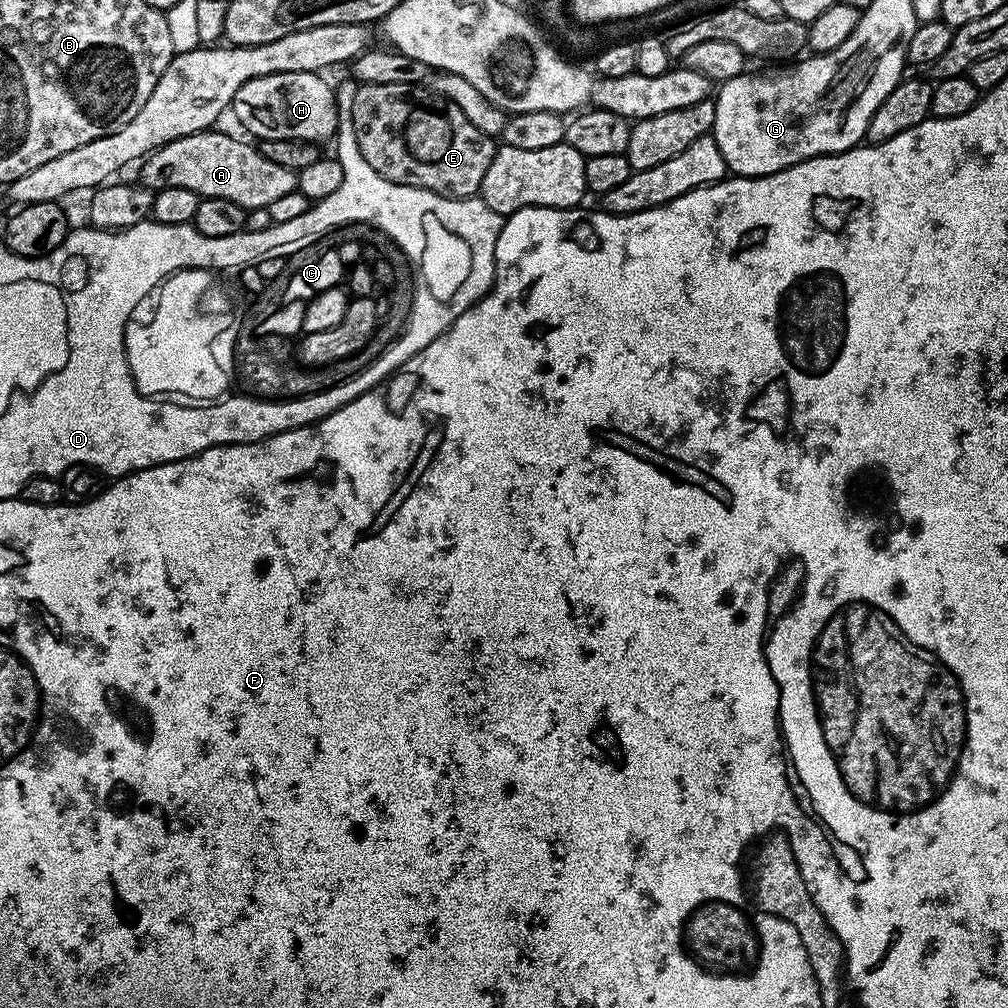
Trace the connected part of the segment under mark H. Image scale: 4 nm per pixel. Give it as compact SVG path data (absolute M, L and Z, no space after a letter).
M314 72L259 76L246 82L242 90L234 94L231 115L236 115L237 122L260 140L286 138L313 142L331 141L341 120L336 113L336 96L324 78L323 75Z

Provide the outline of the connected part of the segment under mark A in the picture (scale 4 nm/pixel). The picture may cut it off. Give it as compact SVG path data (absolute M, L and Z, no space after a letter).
M205 130L180 136L157 148L143 161L139 179L145 188L194 190L202 198L226 198L249 210L266 210L270 202L297 191L297 173L270 162L255 143L247 144L228 132Z

